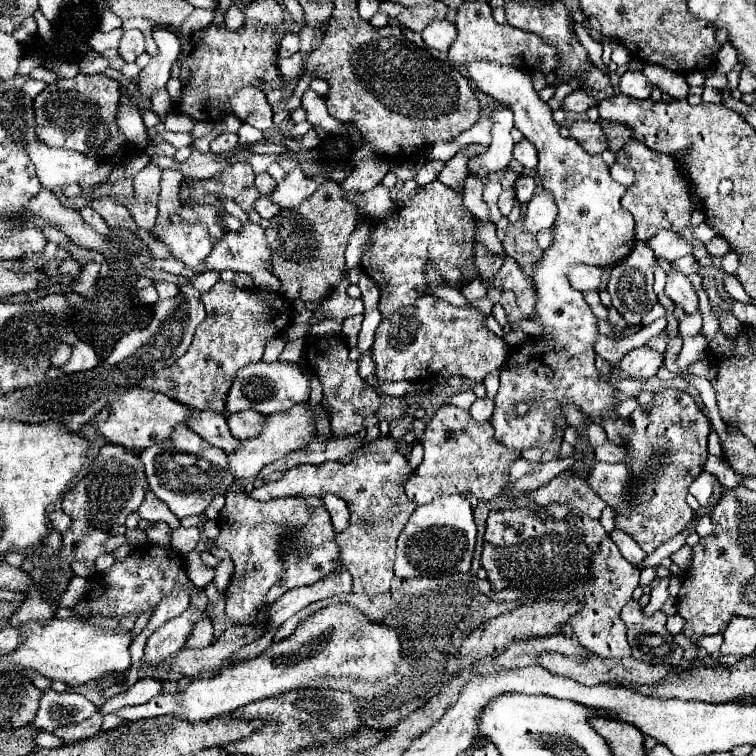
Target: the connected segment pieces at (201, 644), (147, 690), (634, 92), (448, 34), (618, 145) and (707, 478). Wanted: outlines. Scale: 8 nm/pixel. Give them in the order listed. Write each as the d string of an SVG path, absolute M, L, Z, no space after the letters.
M202 620L194 626L186 646L188 648L206 648L212 644L212 638L214 638L214 628L212 628L212 622L210 620Z
M154 678L138 680L126 692L120 692L114 698L106 700L106 704L100 708L100 712L110 714L110 712L116 712L116 710L126 708L126 706L140 706L140 704L150 702L150 698L154 698L156 694L160 694L160 682L158 680L154 680Z
M626 72L620 78L620 90L636 100L648 100L652 94L650 82L644 78L642 72Z
M432 20L424 30L422 30L422 40L436 50L446 52L450 44L456 38L456 26L448 20Z
M598 120L598 124L602 126L602 130L604 130L604 134L606 134L606 140L608 140L608 150L612 150L612 152L618 152L618 150L622 150L624 148L624 144L632 138L632 130L628 130L626 126L618 126L616 122L602 122L602 120Z
M702 472L692 484L690 484L690 494L700 502L700 506L706 506L710 496L712 496L712 488L714 488L716 478L708 472Z

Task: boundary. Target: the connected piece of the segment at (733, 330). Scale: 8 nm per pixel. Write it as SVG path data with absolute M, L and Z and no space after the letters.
M728 312L728 314L720 314L720 328L722 328L722 332L724 332L726 336L734 338L734 336L738 334L740 326L742 326L742 324L732 316L732 312Z

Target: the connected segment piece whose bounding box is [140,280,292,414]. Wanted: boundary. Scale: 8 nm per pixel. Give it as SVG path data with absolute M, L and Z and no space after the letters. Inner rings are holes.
M218 280L208 292L202 292L202 302L206 306L206 318L196 328L194 342L190 344L186 356L178 358L170 368L160 370L158 376L144 378L140 386L162 392L168 398L196 410L214 410L224 414L224 398L228 396L232 378L242 366L260 362L266 344L280 336L292 322L292 310L278 292L260 288L238 290L234 284L224 284L222 280Z

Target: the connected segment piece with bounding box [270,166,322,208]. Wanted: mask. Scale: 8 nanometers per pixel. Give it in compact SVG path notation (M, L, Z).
M298 166L288 172L282 182L276 184L276 188L270 192L270 200L280 208L294 208L304 198L308 198L320 184L322 178L308 178Z

